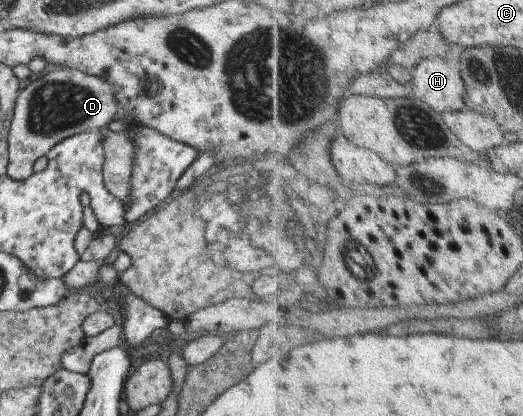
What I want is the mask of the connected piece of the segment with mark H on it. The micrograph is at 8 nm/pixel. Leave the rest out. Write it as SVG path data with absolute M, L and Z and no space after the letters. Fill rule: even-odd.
M446 58L424 59L413 70L413 83L416 97L421 97L433 109L444 114L447 110L460 110L468 105L468 87L462 76L460 65L454 65Z

